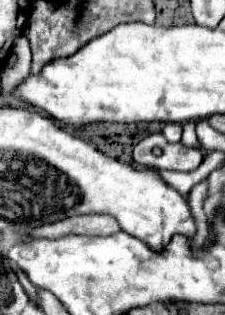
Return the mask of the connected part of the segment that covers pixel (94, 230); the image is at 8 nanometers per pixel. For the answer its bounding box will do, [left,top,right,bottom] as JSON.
[30,214,118,238]

